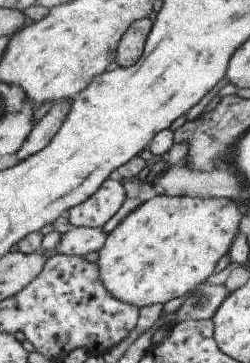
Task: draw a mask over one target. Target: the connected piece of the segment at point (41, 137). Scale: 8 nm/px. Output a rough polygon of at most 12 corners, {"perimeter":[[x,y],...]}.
{"perimeter":[[69,100],[53,104],[23,143],[21,160],[39,154],[66,122]]}

